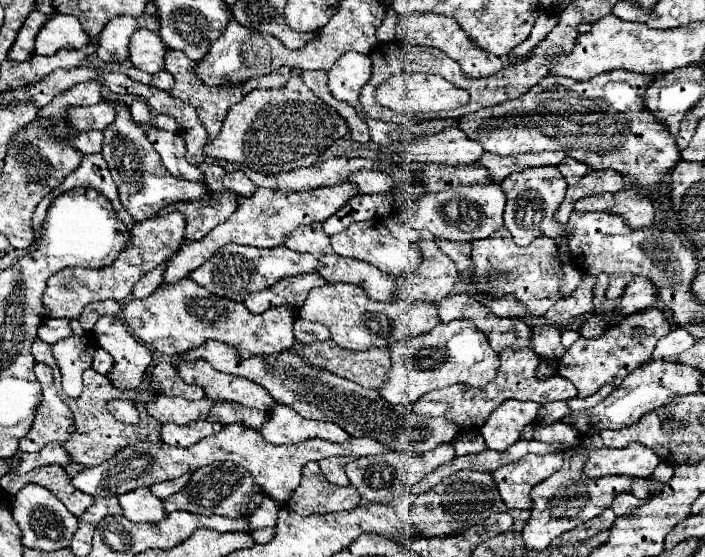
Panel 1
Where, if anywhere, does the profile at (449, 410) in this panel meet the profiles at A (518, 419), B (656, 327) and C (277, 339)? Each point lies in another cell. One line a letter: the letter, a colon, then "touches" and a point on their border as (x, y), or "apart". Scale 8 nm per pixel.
A: touches (502, 403)
B: touches (570, 382)
C: apart

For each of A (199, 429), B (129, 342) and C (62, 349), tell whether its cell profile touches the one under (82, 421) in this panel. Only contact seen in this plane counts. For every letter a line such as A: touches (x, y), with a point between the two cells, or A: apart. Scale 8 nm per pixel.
A: touches (160, 431)
B: touches (113, 384)
C: touches (81, 388)

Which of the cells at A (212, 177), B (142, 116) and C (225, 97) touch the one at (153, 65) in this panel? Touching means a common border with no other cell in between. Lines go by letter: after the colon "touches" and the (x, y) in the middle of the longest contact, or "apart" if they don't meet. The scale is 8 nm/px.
A: apart
B: apart
C: touches (164, 59)

